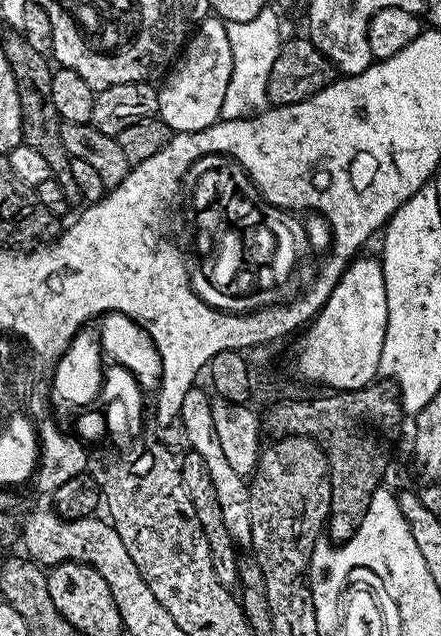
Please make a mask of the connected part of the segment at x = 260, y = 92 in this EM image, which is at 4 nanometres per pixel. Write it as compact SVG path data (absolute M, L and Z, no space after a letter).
M254 21L252 23L230 23L227 26L227 41L231 41L233 72L223 97L222 119L248 119L266 106L269 94L267 81L271 65L275 65L278 53L281 52L283 36L277 23Z

